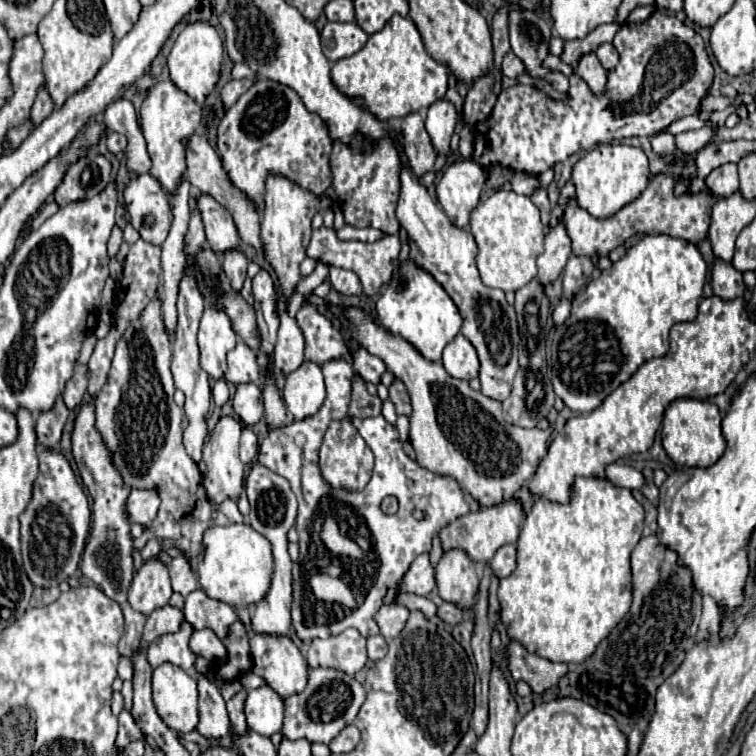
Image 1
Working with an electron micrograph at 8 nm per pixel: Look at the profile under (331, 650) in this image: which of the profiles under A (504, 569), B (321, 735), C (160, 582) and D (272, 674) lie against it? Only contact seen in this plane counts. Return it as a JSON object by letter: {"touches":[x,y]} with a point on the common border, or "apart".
{"A":"apart","B":{"touches":[334,669]},"C":"apart","D":{"touches":[306,661]}}

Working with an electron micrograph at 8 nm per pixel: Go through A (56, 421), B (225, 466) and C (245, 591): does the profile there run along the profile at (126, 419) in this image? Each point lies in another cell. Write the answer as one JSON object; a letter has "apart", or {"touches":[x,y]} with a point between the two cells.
{"A":"apart","B":{"touches":[205,490]},"C":{"touches":[202,539]}}

